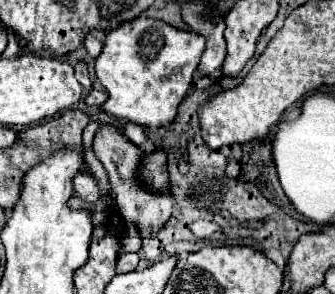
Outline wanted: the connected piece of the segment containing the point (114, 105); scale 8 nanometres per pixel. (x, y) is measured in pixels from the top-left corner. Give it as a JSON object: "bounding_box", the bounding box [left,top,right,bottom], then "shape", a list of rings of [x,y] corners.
{"bounding_box":[96,16,206,130],"shape":[[[140,16],[136,20],[122,24],[120,28],[116,28],[106,36],[104,50],[96,58],[96,76],[108,92],[108,100],[100,110],[110,116],[118,116],[128,122],[154,128],[154,130],[168,126],[176,118],[178,106],[186,98],[194,82],[194,72],[200,64],[204,50],[206,50],[206,40],[202,36],[198,36],[196,32],[184,32],[184,30],[172,28],[162,20]]]}

